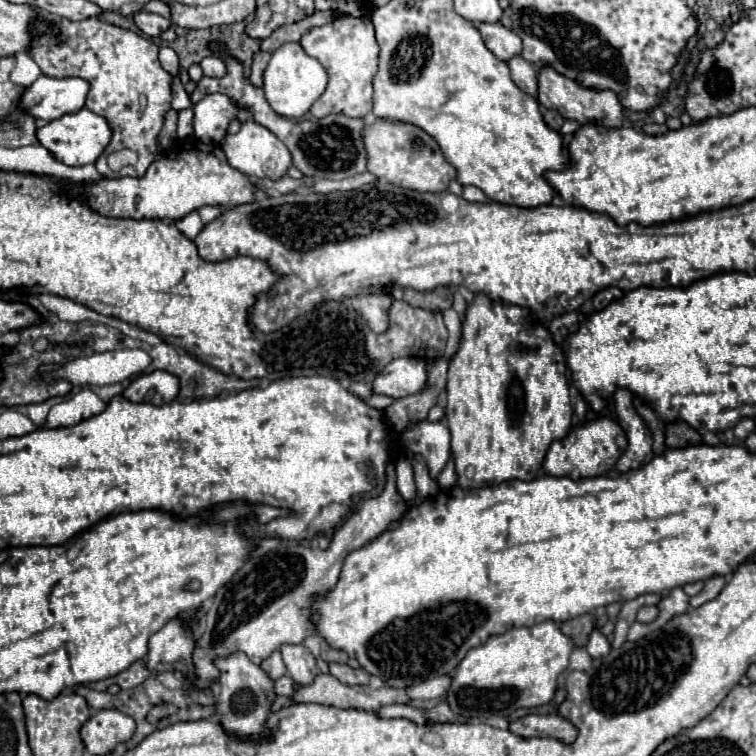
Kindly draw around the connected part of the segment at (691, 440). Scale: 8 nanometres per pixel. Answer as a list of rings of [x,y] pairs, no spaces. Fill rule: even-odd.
[[[678,421],[678,423],[668,423],[668,429],[666,429],[666,447],[672,447],[672,449],[682,449],[682,447],[690,447],[690,445],[702,445],[704,439],[702,435],[688,427],[686,423]]]

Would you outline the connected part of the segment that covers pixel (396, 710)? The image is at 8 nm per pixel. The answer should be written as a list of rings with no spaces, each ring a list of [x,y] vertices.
[[[386,705],[386,707],[380,707],[376,711],[378,717],[382,719],[390,719],[390,717],[406,717],[418,725],[424,725],[426,723],[426,713],[414,705]]]

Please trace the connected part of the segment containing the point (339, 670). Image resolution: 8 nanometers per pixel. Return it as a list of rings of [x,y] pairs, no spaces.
[[[330,663],[330,675],[334,675],[338,681],[348,683],[348,685],[368,685],[370,675],[362,669],[352,669],[348,665],[338,665]]]

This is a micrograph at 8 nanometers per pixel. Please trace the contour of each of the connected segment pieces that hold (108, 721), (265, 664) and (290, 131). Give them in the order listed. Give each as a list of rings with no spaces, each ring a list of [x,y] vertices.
[[[114,709],[94,713],[82,727],[80,735],[90,755],[108,755],[118,743],[126,743],[136,729],[134,719]]]
[[[274,651],[274,655],[270,655],[270,659],[264,659],[260,667],[262,667],[274,681],[286,675],[286,665],[284,665],[284,661],[282,661],[280,651]]]
[[[226,59],[228,73],[222,79],[212,79],[212,77],[202,77],[194,93],[190,95],[192,105],[196,105],[204,95],[210,93],[224,93],[230,95],[238,105],[250,109],[252,117],[270,129],[294,155],[294,165],[308,177],[320,177],[320,179],[346,179],[358,173],[366,171],[366,151],[362,147],[362,119],[352,119],[346,115],[328,115],[316,121],[288,121],[272,111],[268,105],[264,91],[254,87],[250,81],[244,79],[242,75],[242,65],[236,59]]]

